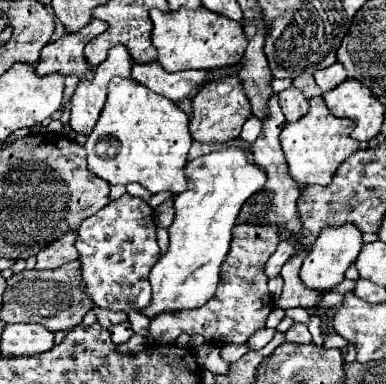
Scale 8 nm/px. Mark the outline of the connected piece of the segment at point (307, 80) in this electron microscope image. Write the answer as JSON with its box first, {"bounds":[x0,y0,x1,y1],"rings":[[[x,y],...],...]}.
{"bounds":[292,72,322,100],"rings":[[[302,72],[302,76],[296,76],[292,80],[292,86],[296,86],[298,90],[302,90],[308,100],[314,98],[314,96],[318,96],[318,94],[322,94],[322,90],[318,88],[318,84],[314,82],[314,76],[308,74],[308,72]]]}

